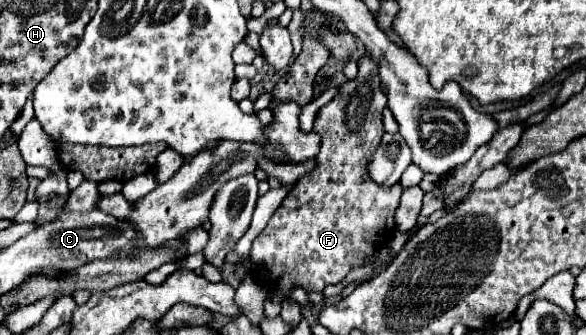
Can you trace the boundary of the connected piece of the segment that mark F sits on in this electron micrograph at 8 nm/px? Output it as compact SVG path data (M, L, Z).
M363 55L359 61L359 75L353 81L343 83L339 95L317 111L313 123L313 131L321 137L321 149L315 155L317 165L295 183L251 249L251 261L259 265L259 277L265 281L271 293L281 293L283 299L289 299L295 287L303 287L309 293L323 291L327 285L343 281L349 271L361 267L365 259L371 257L395 233L395 211L399 207L403 187L401 183L391 187L379 185L371 181L367 171L369 159L385 133L381 121L381 111L385 105L387 97L381 91L379 73L375 67L371 67L371 59Z

